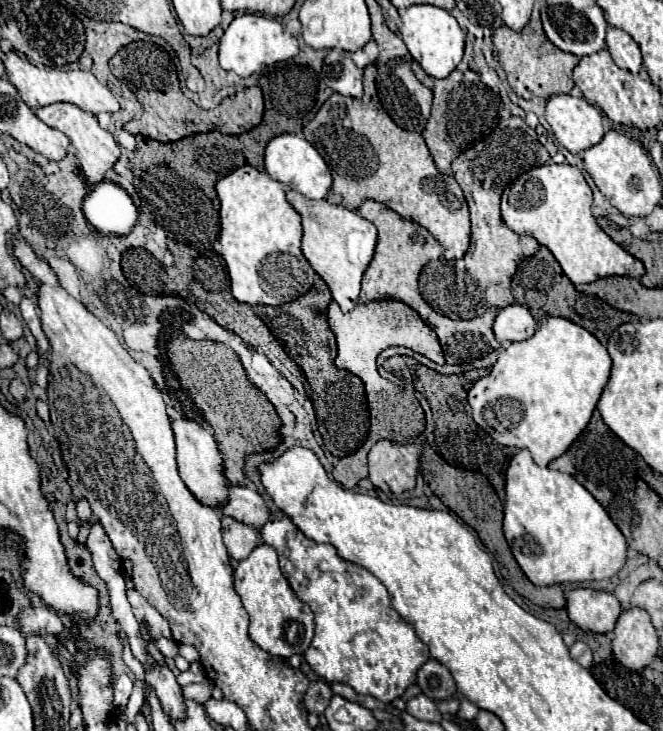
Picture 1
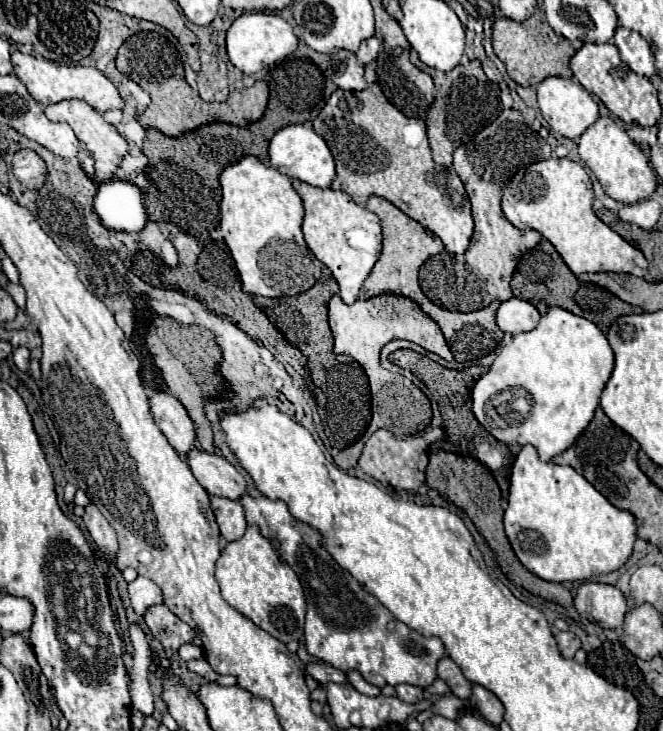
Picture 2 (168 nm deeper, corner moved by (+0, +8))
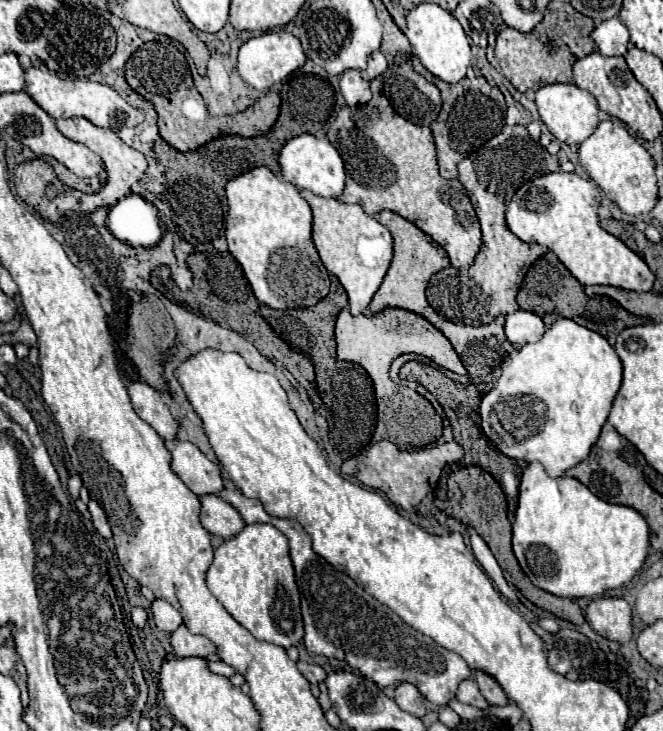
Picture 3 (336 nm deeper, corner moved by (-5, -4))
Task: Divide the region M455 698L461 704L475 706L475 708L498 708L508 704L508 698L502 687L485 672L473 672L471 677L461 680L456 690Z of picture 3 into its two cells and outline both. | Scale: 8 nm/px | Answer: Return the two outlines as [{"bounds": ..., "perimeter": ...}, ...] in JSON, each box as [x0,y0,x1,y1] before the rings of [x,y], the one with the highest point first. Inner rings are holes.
[{"bounds":[472,671,509,708],"perimeter":[[[481,671],[473,672],[472,676],[475,677],[480,694],[486,699],[489,707],[498,708],[498,706],[508,704],[509,700],[504,690],[492,679],[492,676],[488,676],[488,674]]]},{"bounds":[455,676,490,709],"perimeter":[[[473,676],[461,680],[456,690],[455,698],[461,704],[467,704],[481,709],[490,708],[489,704],[486,703],[486,699],[480,694],[476,679]]]}]

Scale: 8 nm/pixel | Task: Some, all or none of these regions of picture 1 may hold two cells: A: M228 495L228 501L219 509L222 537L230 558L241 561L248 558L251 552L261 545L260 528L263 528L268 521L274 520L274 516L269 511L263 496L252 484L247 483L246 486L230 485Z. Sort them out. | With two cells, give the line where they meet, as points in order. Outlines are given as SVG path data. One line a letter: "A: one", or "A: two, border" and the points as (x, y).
A: two, border (220, 515), (233, 517), (259, 531)

